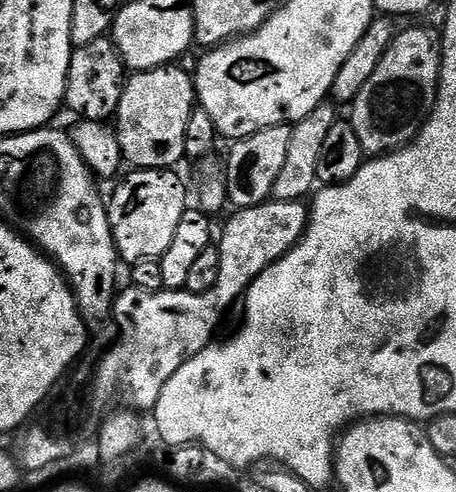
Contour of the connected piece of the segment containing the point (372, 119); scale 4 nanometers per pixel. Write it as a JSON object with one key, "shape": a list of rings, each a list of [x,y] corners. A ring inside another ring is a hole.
{"shape":[[[403,30],[392,39],[390,48],[386,48],[386,56],[378,60],[378,68],[374,68],[374,76],[366,80],[362,92],[350,103],[350,121],[354,132],[358,132],[358,140],[362,144],[365,155],[379,156],[391,154],[393,150],[401,150],[403,146],[413,142],[420,133],[432,106],[436,103],[436,90],[440,87],[440,46],[438,38],[428,30]]]}

